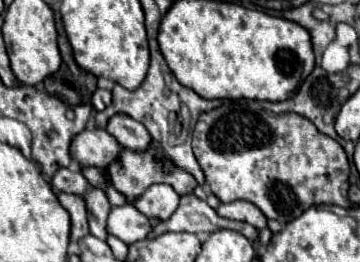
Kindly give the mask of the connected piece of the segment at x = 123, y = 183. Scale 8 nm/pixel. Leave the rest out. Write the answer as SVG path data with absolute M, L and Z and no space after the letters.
M151 141L149 149L147 151L133 151L133 149L121 149L119 157L107 167L107 173L109 173L109 181L111 185L121 191L129 203L135 201L135 197L139 197L147 187L155 185L155 183L165 183L165 185L171 185L179 195L189 195L195 187L197 187L197 181L191 173L187 173L185 169L177 167L167 155L163 155L161 147L157 145L157 141Z

